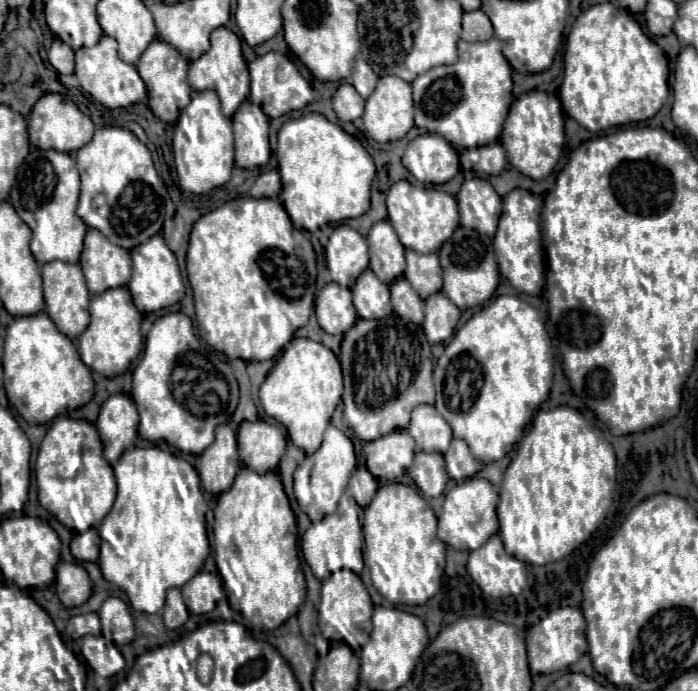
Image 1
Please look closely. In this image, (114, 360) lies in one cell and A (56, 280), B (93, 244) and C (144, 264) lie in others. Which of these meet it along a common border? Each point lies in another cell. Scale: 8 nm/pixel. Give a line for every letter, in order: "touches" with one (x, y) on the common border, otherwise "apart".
A: touches (89, 319)
B: touches (108, 290)
C: touches (133, 301)

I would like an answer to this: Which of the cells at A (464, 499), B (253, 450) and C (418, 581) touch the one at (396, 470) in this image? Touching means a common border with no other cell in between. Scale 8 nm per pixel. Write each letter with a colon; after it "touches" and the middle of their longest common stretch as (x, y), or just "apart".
A: apart
B: apart
C: touches (390, 482)

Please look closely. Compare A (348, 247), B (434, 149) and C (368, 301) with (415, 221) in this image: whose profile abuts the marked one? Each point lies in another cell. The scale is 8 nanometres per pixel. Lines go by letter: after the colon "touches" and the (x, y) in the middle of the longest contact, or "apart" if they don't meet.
A: apart
B: touches (427, 186)
C: apart

